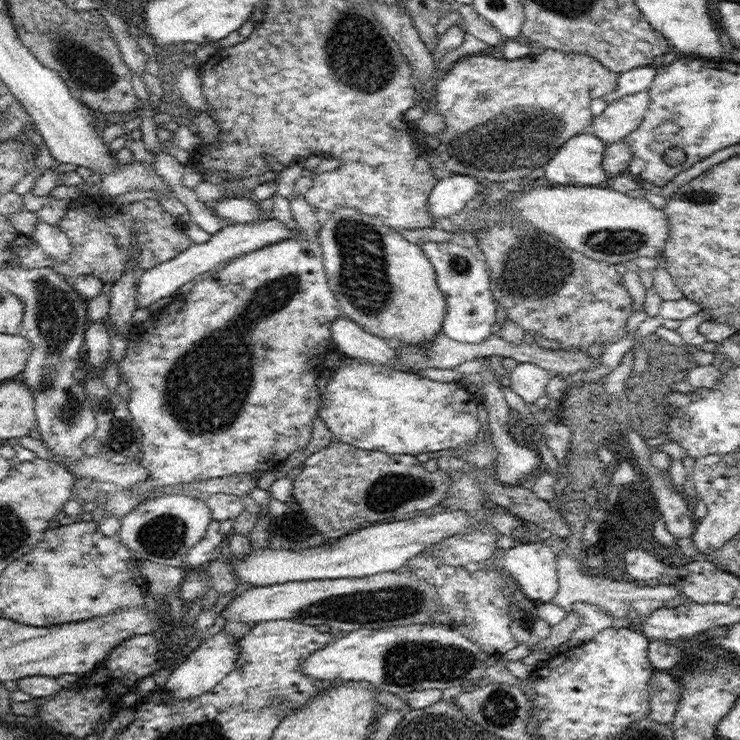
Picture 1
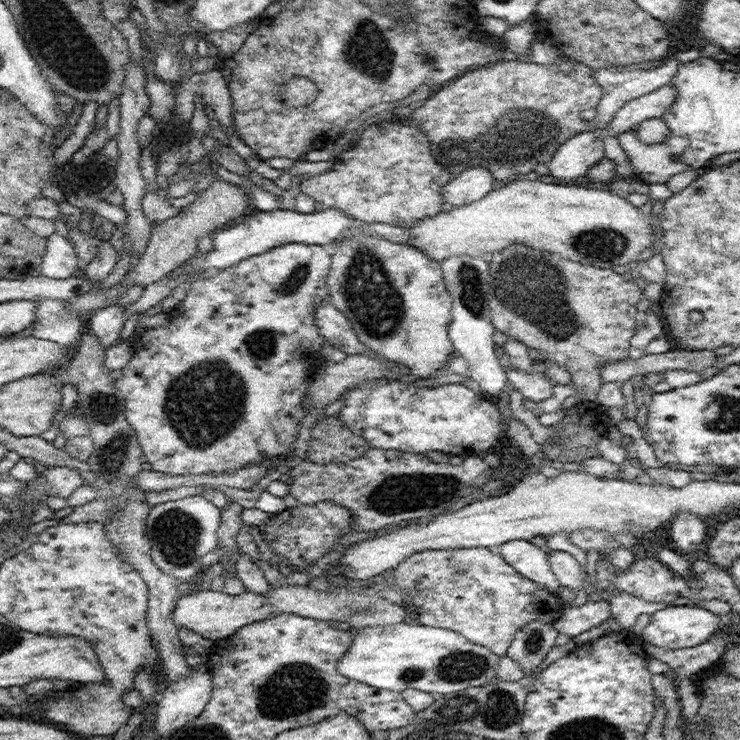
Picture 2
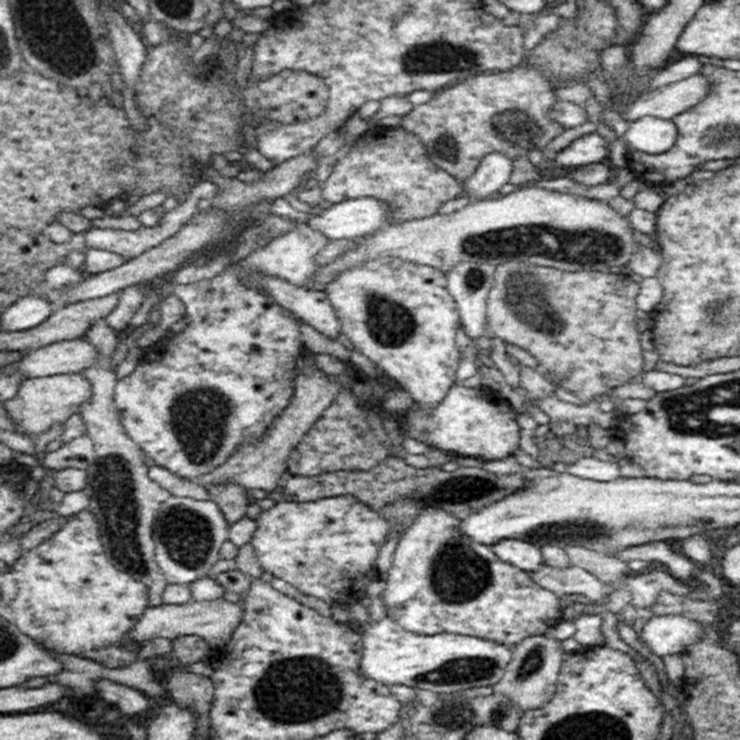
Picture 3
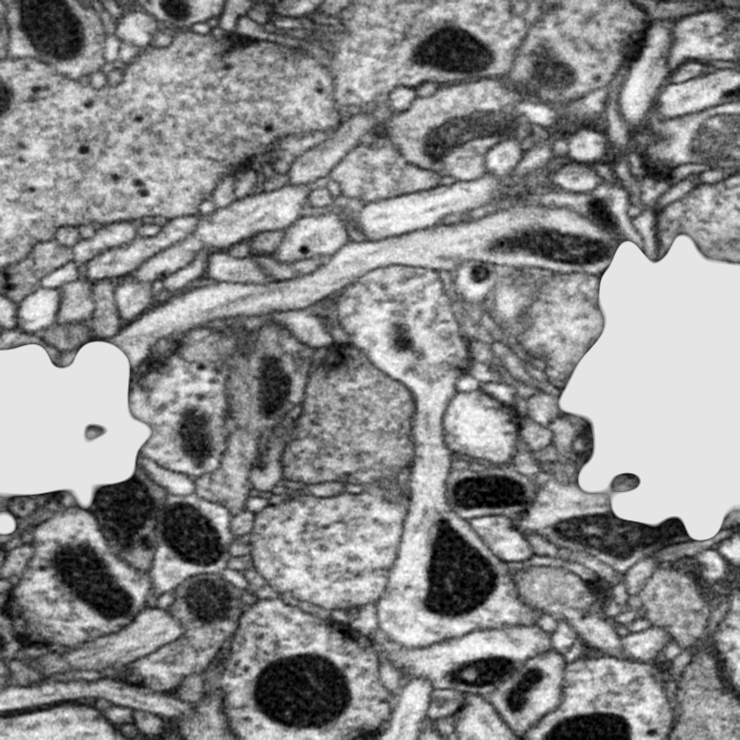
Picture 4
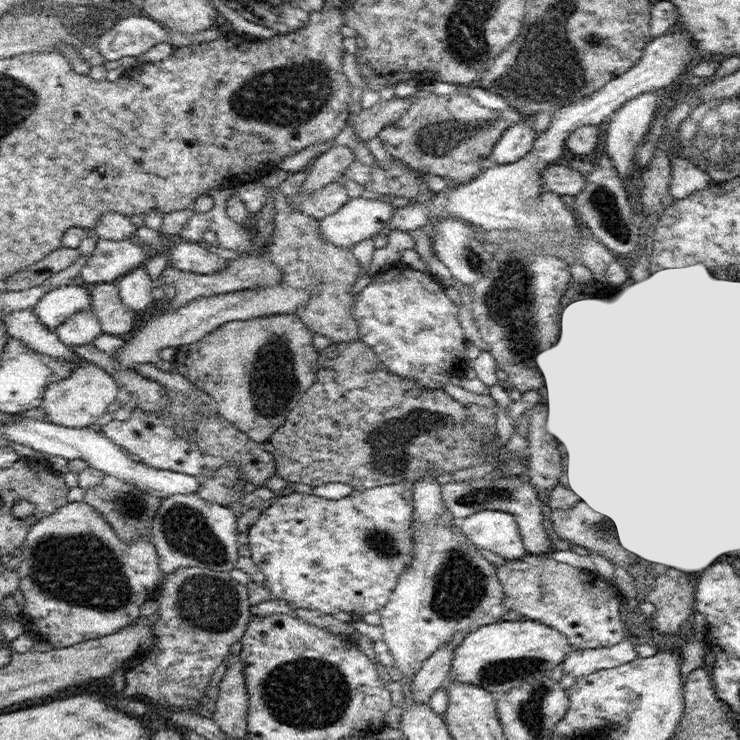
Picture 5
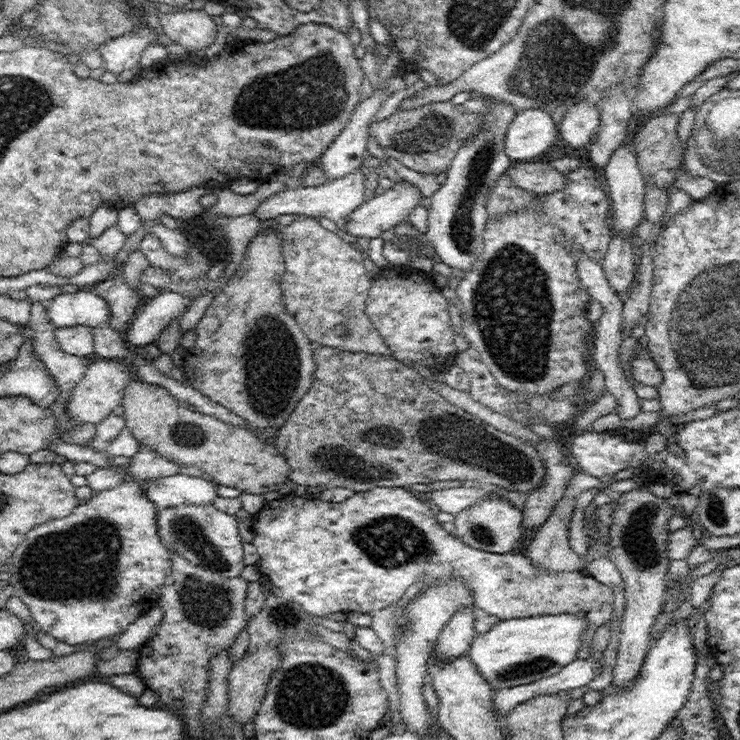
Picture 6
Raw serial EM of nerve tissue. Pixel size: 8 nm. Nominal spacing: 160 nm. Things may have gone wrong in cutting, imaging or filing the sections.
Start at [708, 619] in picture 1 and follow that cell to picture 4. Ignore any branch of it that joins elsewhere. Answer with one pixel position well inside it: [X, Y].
[645, 645]

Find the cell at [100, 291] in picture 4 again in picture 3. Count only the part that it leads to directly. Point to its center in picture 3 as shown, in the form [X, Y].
[125, 500]

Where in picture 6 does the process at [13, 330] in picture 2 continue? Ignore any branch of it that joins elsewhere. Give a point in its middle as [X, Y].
[87, 308]

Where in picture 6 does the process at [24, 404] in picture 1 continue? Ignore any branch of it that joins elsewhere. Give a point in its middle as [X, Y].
[104, 384]

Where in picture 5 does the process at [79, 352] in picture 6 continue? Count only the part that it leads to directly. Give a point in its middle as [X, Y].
[83, 326]

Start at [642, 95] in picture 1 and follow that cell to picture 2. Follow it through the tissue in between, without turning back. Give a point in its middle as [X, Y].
[653, 106]

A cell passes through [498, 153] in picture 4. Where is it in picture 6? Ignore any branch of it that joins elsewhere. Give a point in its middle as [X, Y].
[532, 131]

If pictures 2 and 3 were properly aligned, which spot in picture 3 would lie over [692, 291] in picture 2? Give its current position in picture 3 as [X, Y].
[692, 291]

